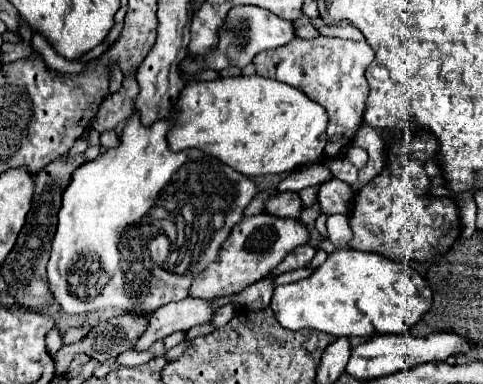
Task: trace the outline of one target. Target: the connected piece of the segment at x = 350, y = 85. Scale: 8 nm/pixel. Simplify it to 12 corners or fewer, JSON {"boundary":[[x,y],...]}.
{"boundary":[[293,38],[255,56],[329,114],[323,162],[345,158],[367,102],[367,42]]}

